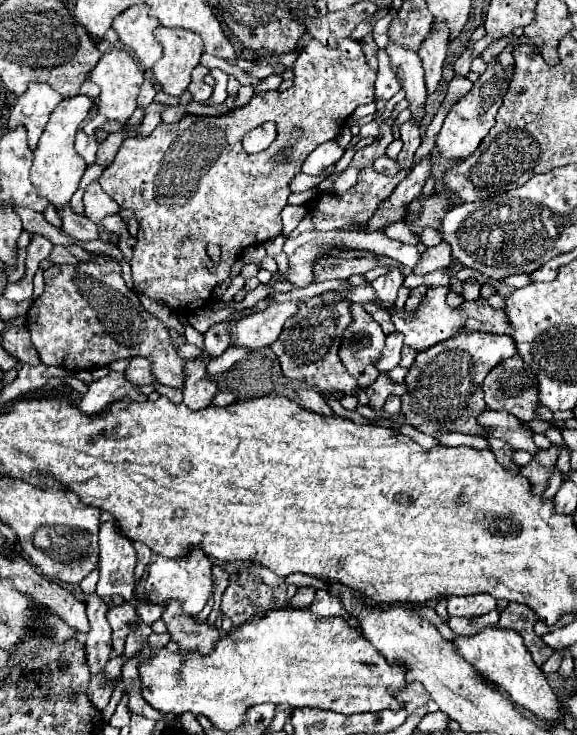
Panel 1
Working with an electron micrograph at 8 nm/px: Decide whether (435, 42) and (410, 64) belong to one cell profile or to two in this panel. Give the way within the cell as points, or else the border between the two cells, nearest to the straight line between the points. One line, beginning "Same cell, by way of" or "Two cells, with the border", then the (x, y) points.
Two cells, with the border (418, 52), (424, 70), (424, 79), (428, 95)

